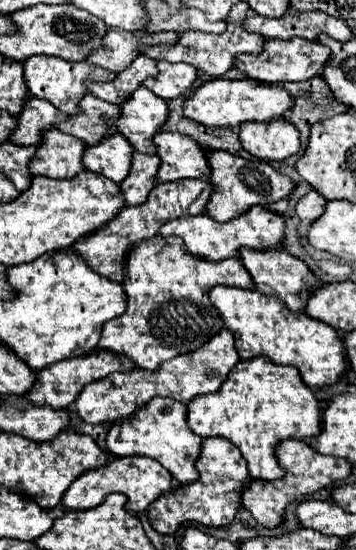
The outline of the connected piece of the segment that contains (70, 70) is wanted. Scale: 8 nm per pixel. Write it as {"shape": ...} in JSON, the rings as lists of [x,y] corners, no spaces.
{"shape":[[[43,56],[27,58],[27,62],[23,62],[23,70],[25,70],[25,84],[31,92],[31,96],[49,100],[55,108],[59,108],[65,114],[77,114],[79,98],[83,98],[83,94],[87,92],[87,88],[83,84],[85,80],[107,82],[107,80],[115,78],[113,72],[103,70],[99,66],[93,66],[87,60],[73,64],[73,62],[63,62],[63,58],[43,58]]]}

